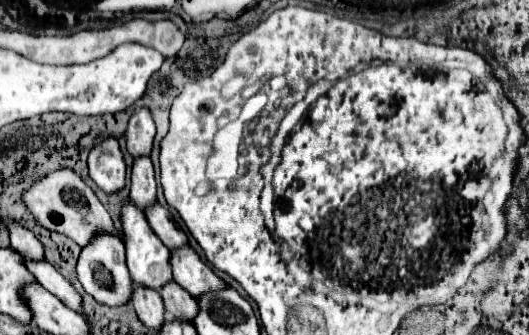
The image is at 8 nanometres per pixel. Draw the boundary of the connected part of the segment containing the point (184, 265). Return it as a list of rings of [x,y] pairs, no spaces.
[[[185,246],[177,252],[171,252],[173,260],[173,280],[185,288],[193,298],[199,298],[203,294],[215,292],[215,290],[225,290],[229,284],[219,278],[197,254],[193,248]]]

